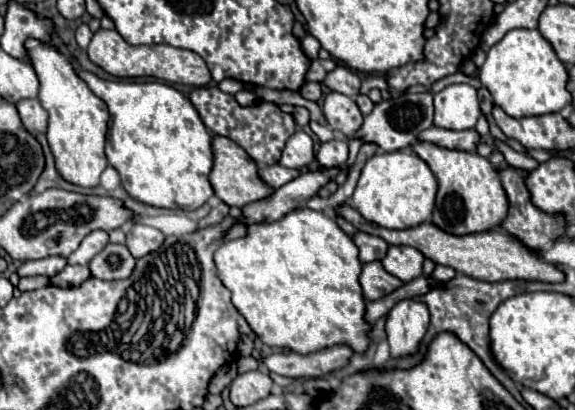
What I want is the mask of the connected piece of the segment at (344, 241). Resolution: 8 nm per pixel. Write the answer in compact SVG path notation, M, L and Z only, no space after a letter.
M298 207L298 209L292 209L290 213L286 213L280 221L274 221L274 223L250 223L246 225L248 233L240 239L234 239L234 241L224 241L218 251L214 253L214 263L216 263L216 271L218 271L218 279L224 283L224 287L232 293L232 303L234 307L240 311L240 315L248 321L250 329L256 333L256 337L264 343L264 345L270 345L270 347L288 347L296 353L314 353L314 349L326 349L330 345L340 345L340 343L346 343L350 345L356 353L362 353L366 351L368 347L368 331L370 331L370 325L366 323L364 319L364 307L366 307L366 299L362 297L362 287L358 285L358 273L362 271L362 265L358 261L358 247L350 241L350 237L338 227L338 223L330 217L326 217L324 213L320 211L312 211L308 207Z

